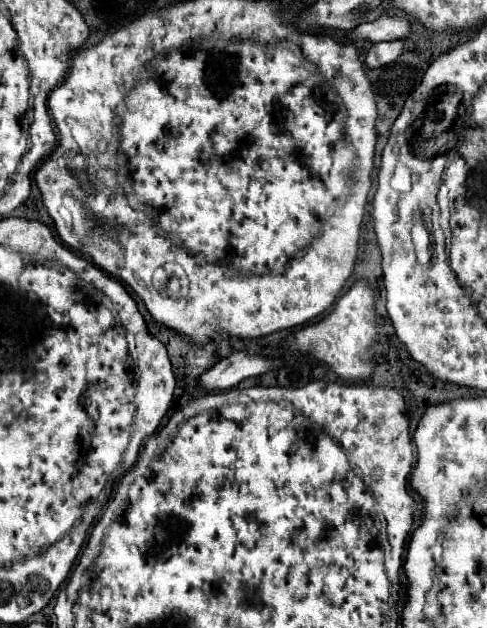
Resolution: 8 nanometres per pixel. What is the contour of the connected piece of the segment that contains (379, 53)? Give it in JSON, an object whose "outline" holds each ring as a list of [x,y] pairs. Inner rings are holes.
{"outline":[[[402,41],[376,43],[376,45],[372,45],[372,49],[368,51],[364,63],[366,63],[370,69],[376,69],[376,67],[382,67],[382,65],[388,65],[388,63],[396,61],[402,53],[404,53],[404,43],[402,43]]]}

